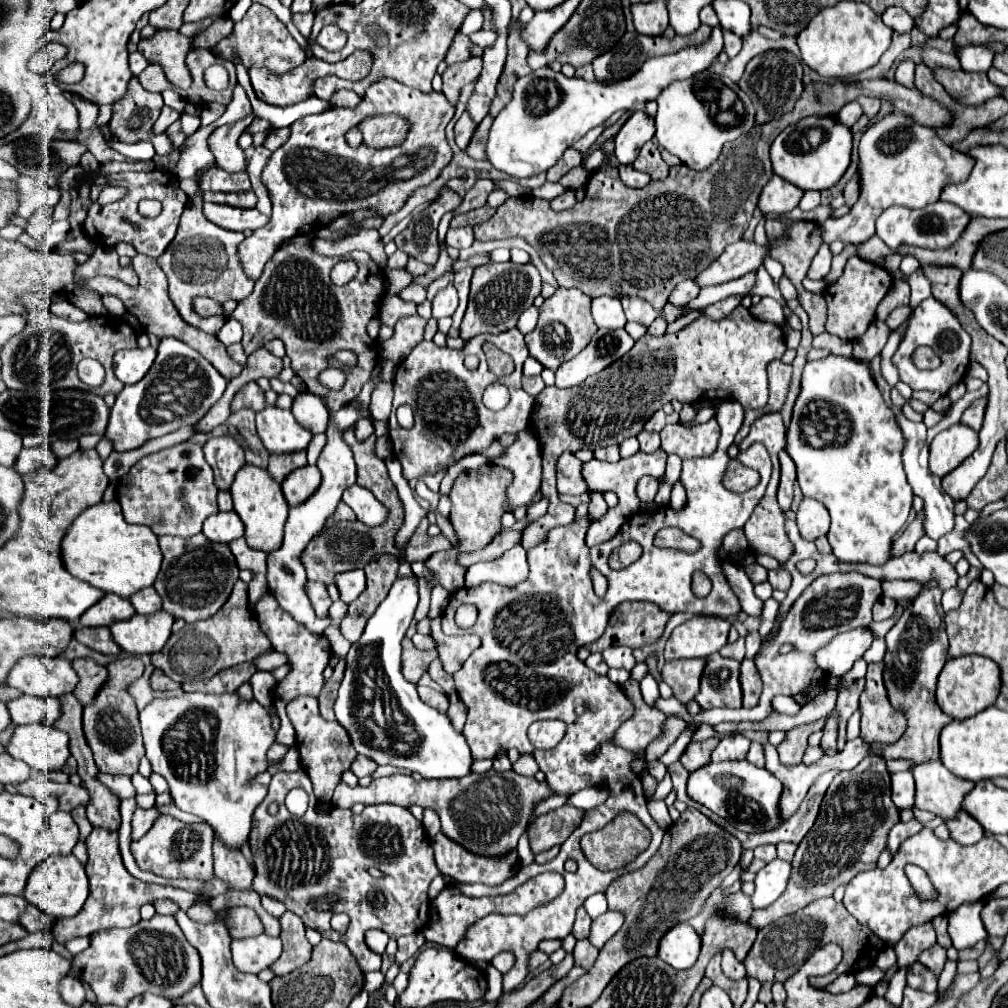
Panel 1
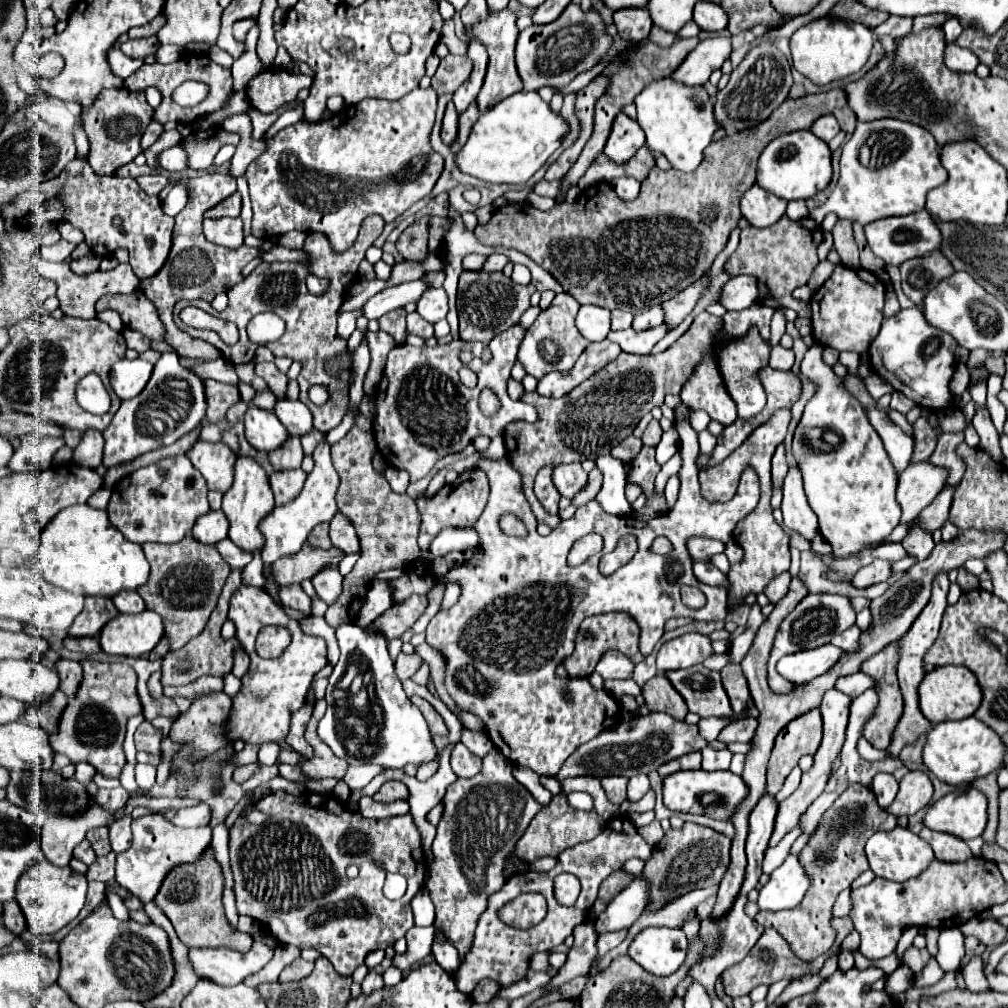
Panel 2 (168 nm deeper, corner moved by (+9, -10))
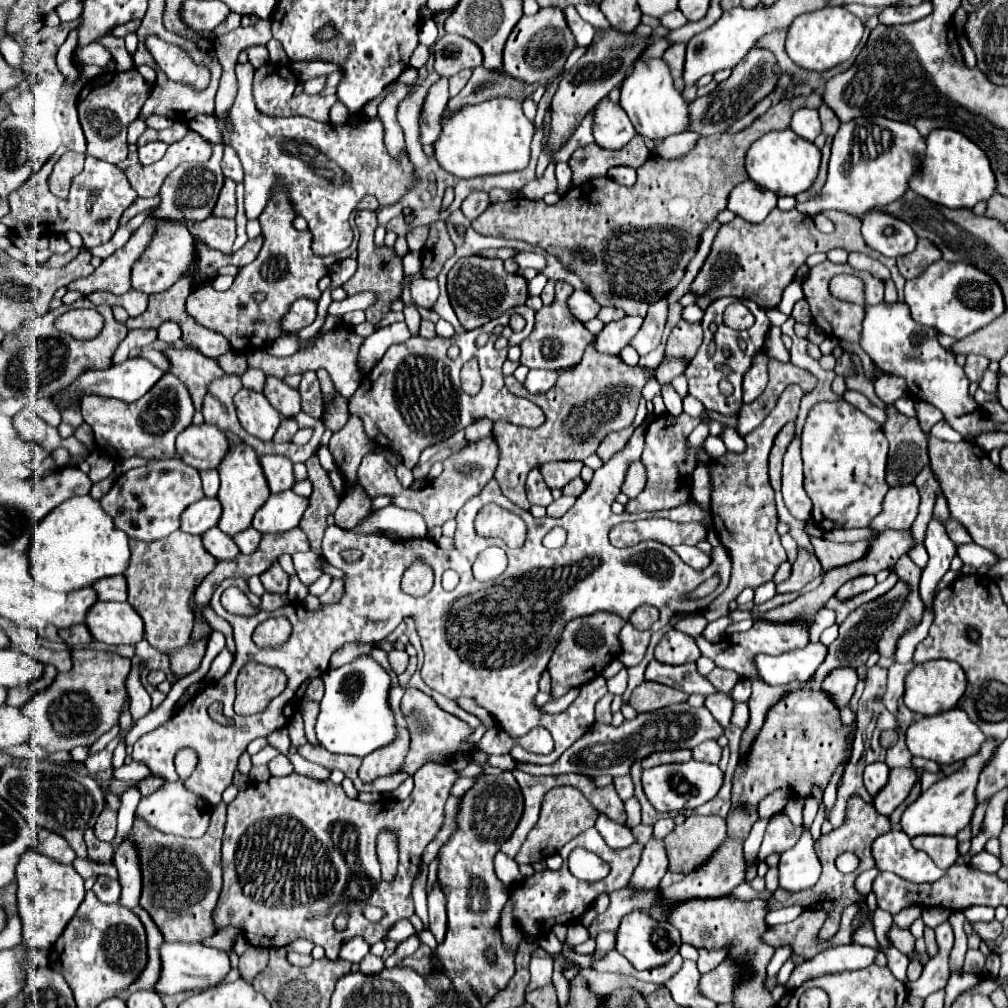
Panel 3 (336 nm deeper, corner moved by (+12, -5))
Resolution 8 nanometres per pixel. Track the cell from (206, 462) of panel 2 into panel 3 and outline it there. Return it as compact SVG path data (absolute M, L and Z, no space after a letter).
M209 423L189 425L177 437L179 459L195 467L197 471L217 469L227 451L229 451L229 443L225 433Z

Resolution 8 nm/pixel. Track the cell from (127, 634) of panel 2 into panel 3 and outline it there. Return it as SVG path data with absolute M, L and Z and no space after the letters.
M97 601L85 617L93 639L107 645L135 645L145 637L141 617L129 603Z

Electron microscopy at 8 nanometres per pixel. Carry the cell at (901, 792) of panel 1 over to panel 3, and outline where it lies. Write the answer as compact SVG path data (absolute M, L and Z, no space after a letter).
M871 763L865 767L863 779L865 779L865 789L871 795L877 795L879 789L883 789L889 779L889 767L885 763Z

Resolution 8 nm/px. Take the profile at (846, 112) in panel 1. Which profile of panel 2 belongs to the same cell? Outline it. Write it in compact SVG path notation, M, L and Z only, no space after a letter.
M826 114L826 116L818 118L818 122L814 122L814 126L810 126L810 130L824 142L830 142L840 132L840 126L832 114Z

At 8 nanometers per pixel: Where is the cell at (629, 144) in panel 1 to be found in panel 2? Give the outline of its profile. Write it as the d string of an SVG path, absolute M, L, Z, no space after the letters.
M618 114L618 118L612 124L612 132L610 138L604 146L604 154L616 162L628 162L646 142L644 130L636 124L636 120L628 118L626 114Z

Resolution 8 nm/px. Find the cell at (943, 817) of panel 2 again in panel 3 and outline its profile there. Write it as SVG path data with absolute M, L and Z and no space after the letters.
M985 739L983 749L979 749L979 753L975 753L975 757L969 757L965 761L965 765L955 771L949 777L943 777L941 781L937 781L935 785L931 785L927 791L923 791L919 795L917 801L913 801L901 815L901 829L909 835L909 837L917 837L917 835L957 835L965 825L971 823L973 811L975 811L975 787L977 787L977 777L985 765L985 761L991 757L993 749L997 747L995 739Z

